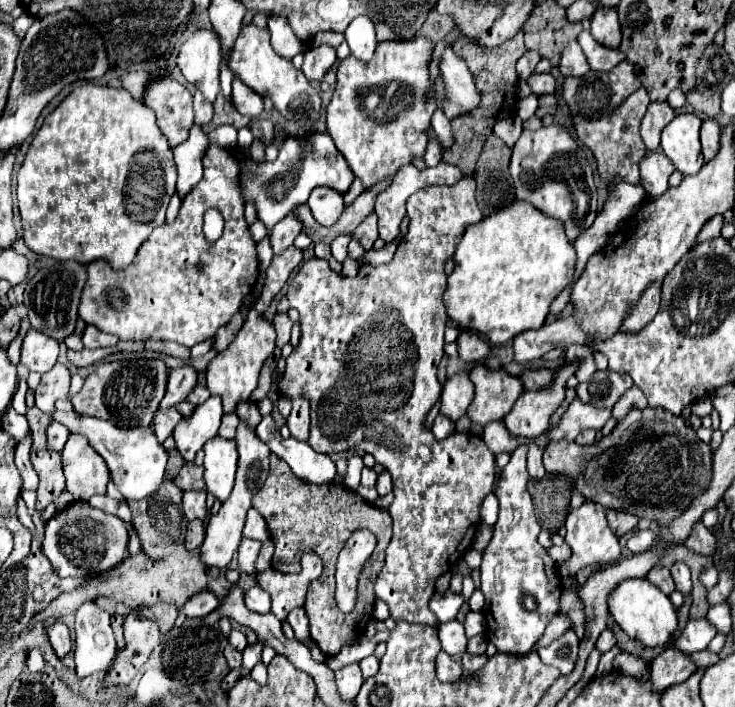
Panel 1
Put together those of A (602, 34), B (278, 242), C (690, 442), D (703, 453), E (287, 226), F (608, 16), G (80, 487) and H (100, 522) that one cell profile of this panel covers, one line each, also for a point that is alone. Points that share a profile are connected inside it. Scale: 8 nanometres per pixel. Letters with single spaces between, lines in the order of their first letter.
A F
B E
C D
G
H

